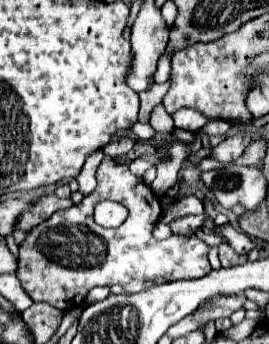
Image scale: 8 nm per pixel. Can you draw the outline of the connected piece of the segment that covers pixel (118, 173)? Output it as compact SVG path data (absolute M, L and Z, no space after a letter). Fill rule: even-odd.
M105 156L97 168L97 188L89 196L85 196L77 206L55 212L49 220L41 222L33 228L19 248L19 266L17 278L21 280L27 294L33 302L47 302L59 310L83 304L87 292L95 286L113 286L121 284L125 294L141 292L153 284L163 284L171 280L187 280L187 278L203 278L211 272L211 264L207 258L209 246L197 236L171 236L167 240L153 238L153 228L161 218L161 204L157 194L135 174L131 174L127 164L117 164L113 158ZM107 198L119 198L119 202L129 210L127 220L119 228L103 228L93 220L93 208L97 202Z

